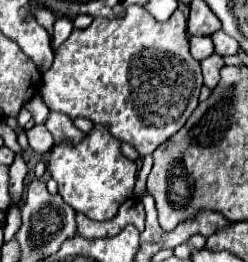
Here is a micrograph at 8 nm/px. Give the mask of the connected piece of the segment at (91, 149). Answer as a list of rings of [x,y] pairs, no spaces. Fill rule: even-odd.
[[[93,125],[93,131],[83,139],[79,141],[77,145],[73,143],[57,143],[53,145],[51,153],[49,153],[49,161],[47,161],[47,169],[51,173],[51,177],[57,181],[59,185],[59,195],[65,199],[65,203],[69,203],[75,211],[79,213],[85,213],[89,219],[93,221],[107,221],[107,219],[113,219],[119,211],[119,205],[123,205],[129,197],[133,197],[133,191],[135,191],[135,181],[137,181],[137,165],[135,161],[127,159],[123,153],[121,153],[121,141],[115,139],[107,127],[103,125]]]

